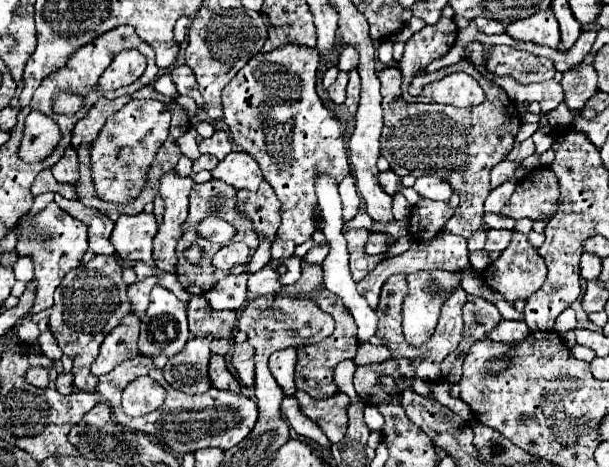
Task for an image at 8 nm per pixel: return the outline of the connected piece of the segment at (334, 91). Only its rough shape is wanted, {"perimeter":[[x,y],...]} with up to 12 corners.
{"perimeter":[[338,73],[338,79],[328,87],[334,103],[344,103],[348,75]]}

